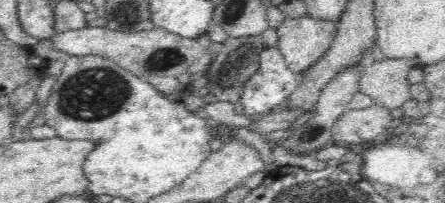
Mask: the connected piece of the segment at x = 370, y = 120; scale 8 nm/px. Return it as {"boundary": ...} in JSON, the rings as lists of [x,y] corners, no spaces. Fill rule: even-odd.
{"boundary":[[[373,104],[365,109],[350,109],[345,111],[334,123],[332,143],[348,145],[371,141],[383,135],[391,125],[390,109]]]}

